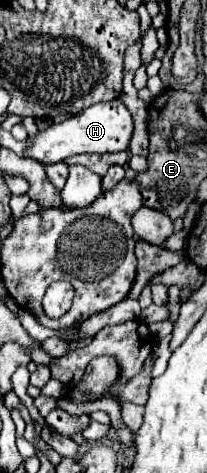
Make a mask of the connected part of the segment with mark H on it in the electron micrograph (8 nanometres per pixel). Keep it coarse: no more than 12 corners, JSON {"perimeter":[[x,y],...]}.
{"perimeter":[[120,98],[28,136],[24,158],[56,164],[128,150],[132,114]]}

